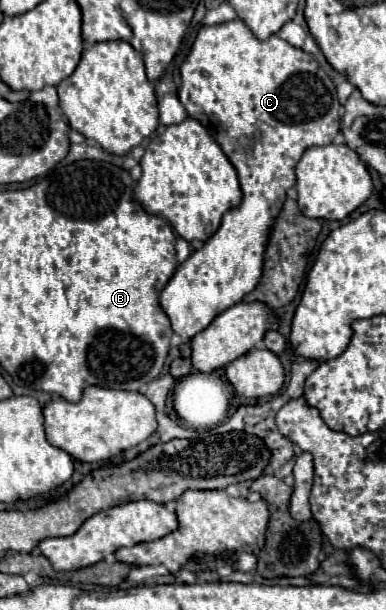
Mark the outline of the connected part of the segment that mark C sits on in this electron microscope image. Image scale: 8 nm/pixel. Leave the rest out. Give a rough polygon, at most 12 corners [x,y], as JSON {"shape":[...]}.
{"shape":[[242,19],[198,31],[180,103],[242,203],[160,293],[188,345],[258,285],[334,83]]}

